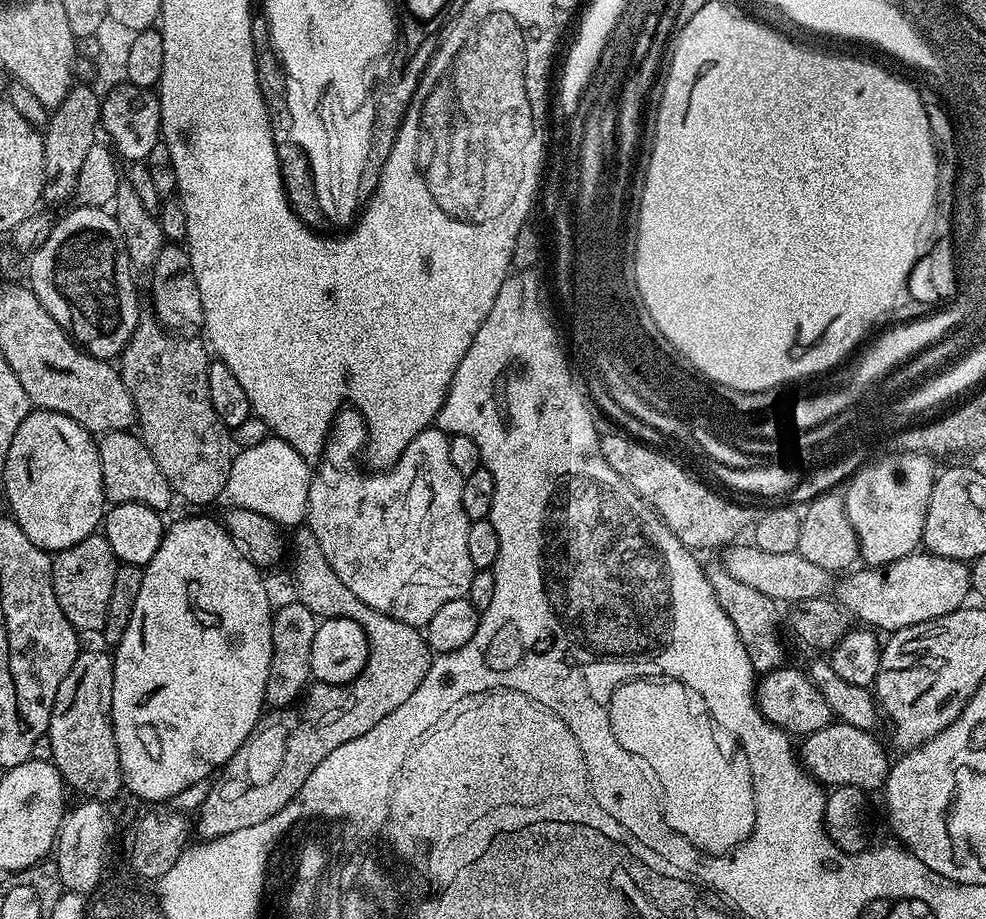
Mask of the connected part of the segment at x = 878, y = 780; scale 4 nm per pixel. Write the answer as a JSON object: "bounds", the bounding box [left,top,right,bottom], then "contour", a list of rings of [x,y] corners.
{"bounds":[798,722,890,794],"contour":[[[843,722],[827,724],[822,730],[803,737],[801,744],[804,745],[798,748],[800,762],[822,786],[829,789],[854,786],[872,794],[875,788],[876,791],[883,789],[890,767],[888,752],[876,735],[875,731],[858,730],[858,726]]]}

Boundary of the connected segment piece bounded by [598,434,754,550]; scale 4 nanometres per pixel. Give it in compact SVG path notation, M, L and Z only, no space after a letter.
M601 435L598 440L598 455L643 498L644 503L659 516L660 521L668 527L688 548L720 548L737 541L742 532L750 528L754 520L751 508L734 506L726 502L715 487L707 488L700 480L688 476L688 472L676 460L663 456L663 451L648 448L643 442L620 436Z

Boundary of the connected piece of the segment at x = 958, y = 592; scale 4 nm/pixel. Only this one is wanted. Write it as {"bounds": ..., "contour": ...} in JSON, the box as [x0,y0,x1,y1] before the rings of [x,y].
{"bounds":[835,550,970,634],"contour":[[[917,550],[906,558],[898,558],[898,562],[886,564],[883,568],[871,566],[861,567],[861,572],[852,570],[843,577],[844,580],[836,588],[835,599],[849,617],[861,620],[861,625],[884,634],[891,634],[918,622],[930,622],[942,614],[950,614],[954,610],[965,607],[967,596],[970,596],[970,574],[968,564],[954,558],[942,558],[927,550]]]}

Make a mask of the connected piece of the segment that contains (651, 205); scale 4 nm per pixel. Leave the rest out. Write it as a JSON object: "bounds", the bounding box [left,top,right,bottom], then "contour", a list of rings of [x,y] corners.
{"bounds":[634,2,935,393],"contour":[[[709,2],[709,3],[708,3],[708,4],[707,4],[707,5],[705,5],[705,7],[704,7],[704,10],[703,10],[703,12],[702,12],[702,14],[698,14],[698,15],[695,15],[695,17],[693,17],[693,19],[692,19],[692,20],[689,20],[689,21],[688,21],[688,24],[687,24],[687,28],[686,28],[686,31],[685,31],[685,33],[683,33],[683,34],[681,34],[681,36],[680,36],[680,39],[679,39],[679,41],[678,41],[678,46],[674,46],[674,47],[673,47],[673,48],[671,48],[671,49],[670,49],[670,53],[671,53],[671,55],[672,55],[672,61],[671,61],[671,62],[670,62],[670,65],[672,65],[672,73],[671,73],[671,79],[670,79],[670,81],[667,81],[667,82],[666,82],[666,84],[665,84],[665,85],[664,85],[664,87],[663,87],[663,88],[664,88],[664,90],[665,90],[665,93],[664,93],[664,94],[663,94],[663,96],[662,96],[662,110],[660,110],[660,111],[659,111],[659,115],[658,115],[658,116],[657,116],[657,118],[656,118],[656,121],[657,121],[657,122],[658,122],[658,134],[657,134],[657,138],[656,138],[656,139],[655,139],[655,141],[654,141],[654,142],[653,142],[653,144],[651,144],[651,146],[650,146],[650,151],[651,151],[651,156],[650,156],[650,158],[649,158],[649,166],[648,166],[648,170],[647,170],[647,172],[646,172],[646,174],[645,174],[645,182],[644,182],[644,193],[642,193],[642,195],[641,195],[641,214],[640,214],[640,221],[639,221],[639,222],[638,222],[638,230],[637,230],[637,250],[636,250],[636,261],[635,261],[635,262],[634,262],[634,274],[635,274],[635,275],[636,275],[636,276],[637,276],[637,284],[638,284],[638,290],[639,290],[639,291],[640,291],[640,293],[641,293],[641,294],[642,294],[642,302],[643,302],[643,303],[644,303],[644,305],[645,305],[645,306],[646,306],[646,310],[650,310],[650,318],[654,318],[654,326],[658,326],[658,330],[662,330],[662,334],[663,334],[663,335],[664,335],[664,336],[665,336],[665,338],[667,338],[667,340],[669,340],[669,341],[670,341],[670,343],[671,343],[671,344],[672,344],[672,345],[674,345],[674,346],[675,346],[675,348],[677,348],[677,349],[678,349],[678,350],[679,350],[679,352],[680,352],[680,353],[682,353],[682,354],[683,354],[683,355],[684,355],[684,356],[685,356],[685,358],[686,358],[686,359],[688,359],[688,361],[690,361],[690,362],[691,362],[691,364],[692,364],[692,366],[693,366],[693,369],[695,369],[695,371],[698,371],[698,372],[701,372],[701,373],[702,373],[702,374],[703,374],[703,375],[704,375],[704,376],[705,376],[705,377],[706,377],[706,378],[710,378],[710,379],[711,379],[711,380],[713,380],[713,381],[714,381],[714,382],[718,382],[718,383],[721,383],[721,384],[722,384],[722,386],[726,386],[726,387],[732,387],[732,388],[733,388],[733,389],[734,389],[734,390],[738,390],[738,391],[744,391],[744,392],[751,392],[751,393],[754,393],[754,392],[764,392],[764,391],[766,391],[766,390],[767,390],[767,389],[768,389],[768,388],[780,388],[780,384],[781,384],[781,383],[782,383],[782,381],[783,381],[783,380],[788,380],[788,376],[800,376],[800,375],[802,375],[802,373],[804,373],[804,372],[816,372],[816,368],[828,368],[828,362],[835,362],[835,360],[840,360],[840,356],[844,356],[844,352],[848,352],[848,348],[852,348],[852,344],[856,344],[856,340],[860,340],[860,332],[864,332],[864,328],[868,328],[868,324],[872,324],[872,320],[876,320],[876,316],[880,316],[880,312],[884,312],[884,308],[888,308],[888,304],[892,304],[892,299],[894,299],[894,298],[895,298],[895,296],[896,296],[896,292],[900,292],[900,284],[904,284],[904,276],[908,276],[908,268],[911,268],[911,264],[912,264],[912,261],[913,261],[913,260],[914,260],[914,259],[916,259],[916,254],[917,254],[917,251],[918,251],[918,249],[919,249],[919,247],[921,247],[921,246],[922,246],[922,234],[923,234],[923,232],[924,232],[924,224],[925,224],[925,223],[926,223],[926,221],[927,221],[927,220],[928,220],[928,218],[929,218],[929,209],[930,209],[930,207],[931,207],[931,196],[932,196],[932,189],[931,189],[931,183],[932,183],[932,182],[933,182],[933,170],[934,170],[934,169],[935,169],[935,164],[933,164],[933,158],[932,158],[932,144],[928,144],[928,124],[924,124],[924,112],[920,112],[920,108],[919,108],[919,105],[918,105],[918,101],[917,101],[917,100],[916,100],[916,96],[911,96],[911,92],[908,92],[908,88],[904,88],[904,84],[896,84],[896,80],[888,80],[888,76],[884,76],[884,72],[876,72],[876,68],[868,68],[868,64],[852,64],[852,60],[828,60],[828,56],[808,56],[808,52],[799,52],[799,51],[798,51],[798,49],[797,49],[797,48],[792,48],[792,44],[784,44],[784,40],[776,40],[776,36],[772,36],[772,32],[764,32],[764,28],[756,28],[756,24],[748,24],[748,20],[740,20],[740,16],[732,16],[732,12],[728,12],[728,8],[720,8],[720,4],[713,4],[713,3],[712,3],[712,2]]]}

